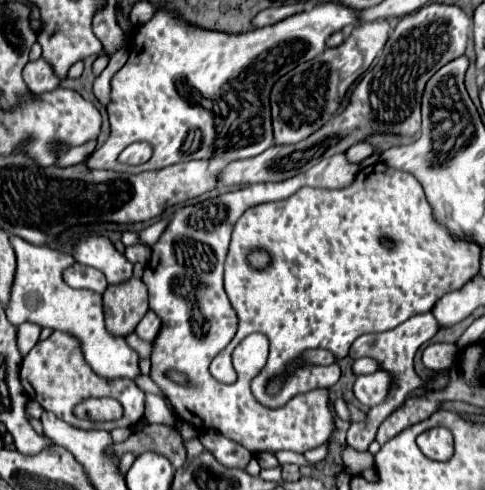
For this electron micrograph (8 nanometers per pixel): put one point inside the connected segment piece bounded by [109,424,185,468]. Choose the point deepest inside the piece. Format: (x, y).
(152, 438)

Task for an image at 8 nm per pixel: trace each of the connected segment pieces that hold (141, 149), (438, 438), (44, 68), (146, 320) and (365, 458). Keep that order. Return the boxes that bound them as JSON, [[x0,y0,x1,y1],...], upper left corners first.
[[119,142,151,164],[419,428,453,462],[23,58,61,92],[135,310,161,342],[343,446,373,474]]

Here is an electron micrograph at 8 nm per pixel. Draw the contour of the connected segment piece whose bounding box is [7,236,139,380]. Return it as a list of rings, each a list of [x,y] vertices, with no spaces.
[[[11,236],[11,244],[17,254],[17,272],[11,286],[11,300],[7,304],[7,318],[11,324],[35,322],[43,328],[65,330],[79,338],[85,360],[103,378],[131,378],[139,376],[139,356],[131,350],[125,338],[117,338],[105,332],[103,326],[103,302],[97,300],[93,290],[77,290],[63,282],[63,270],[75,260],[69,254],[53,250],[49,246],[35,246],[19,236]]]

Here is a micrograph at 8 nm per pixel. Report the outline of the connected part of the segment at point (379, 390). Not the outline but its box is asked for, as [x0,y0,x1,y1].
[353,372,391,406]

